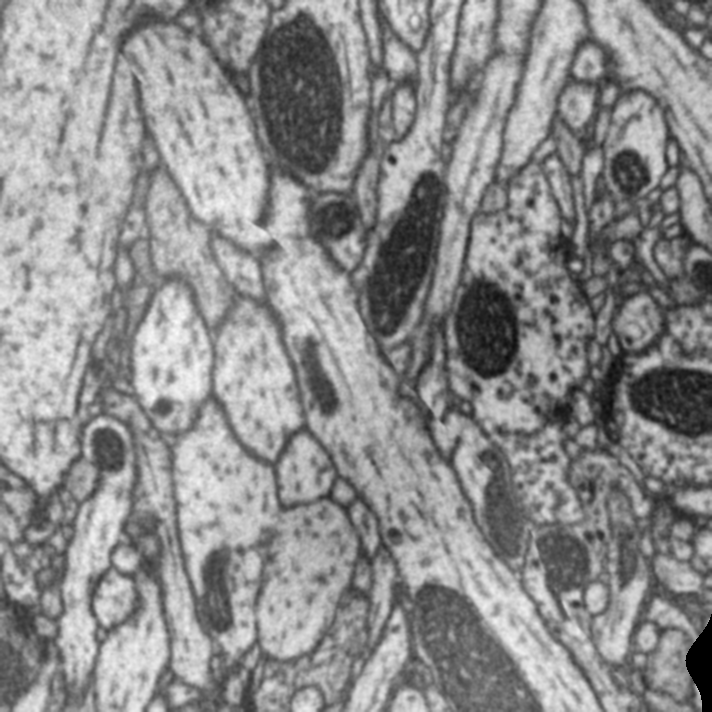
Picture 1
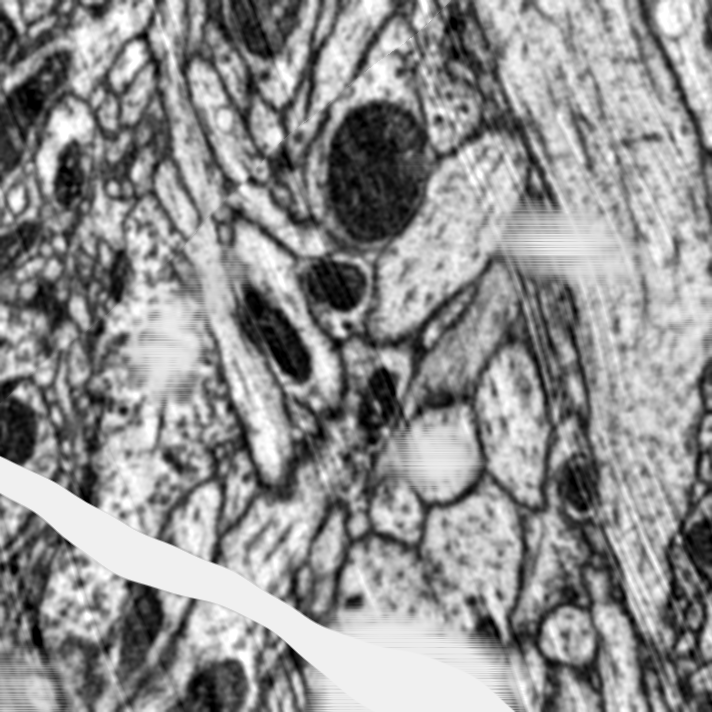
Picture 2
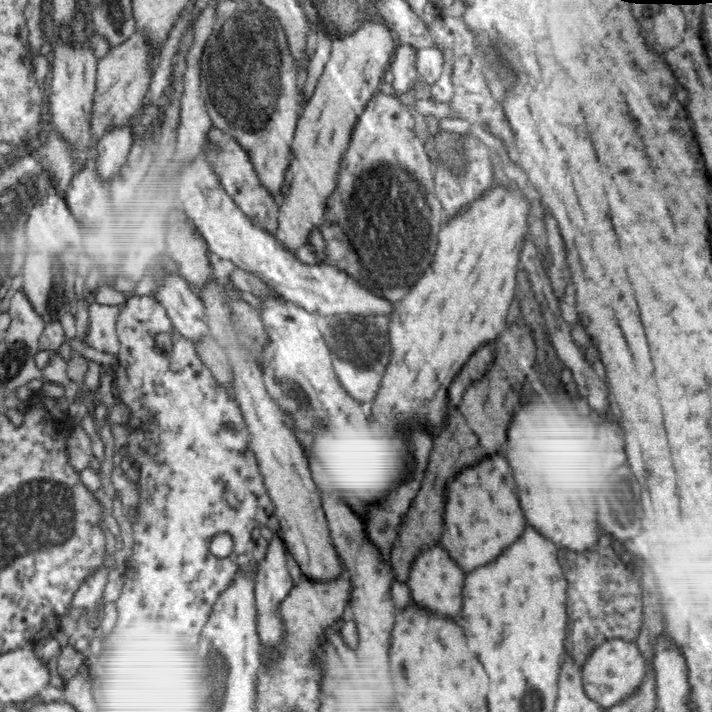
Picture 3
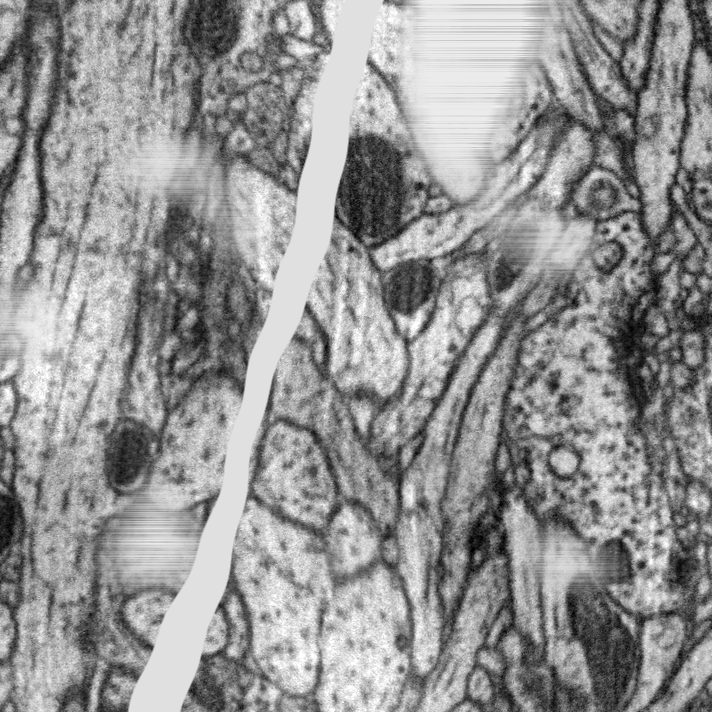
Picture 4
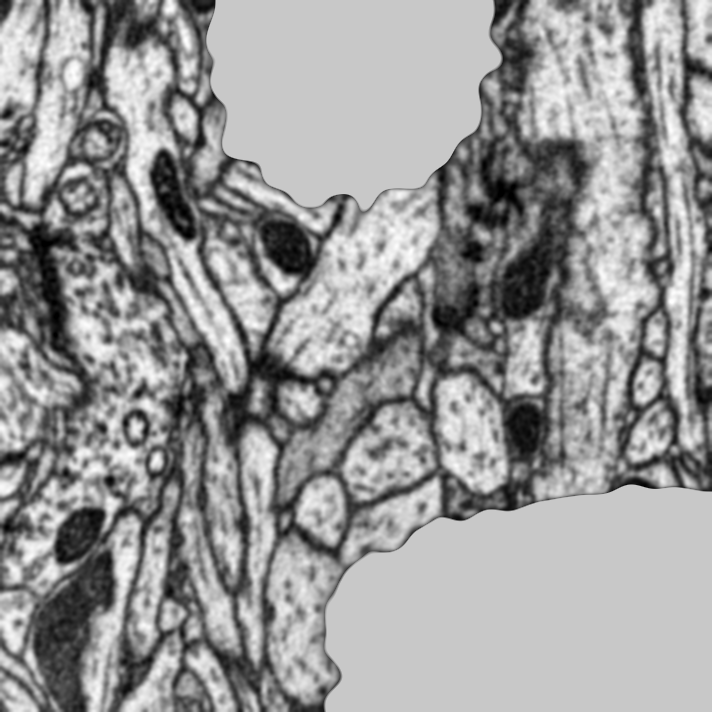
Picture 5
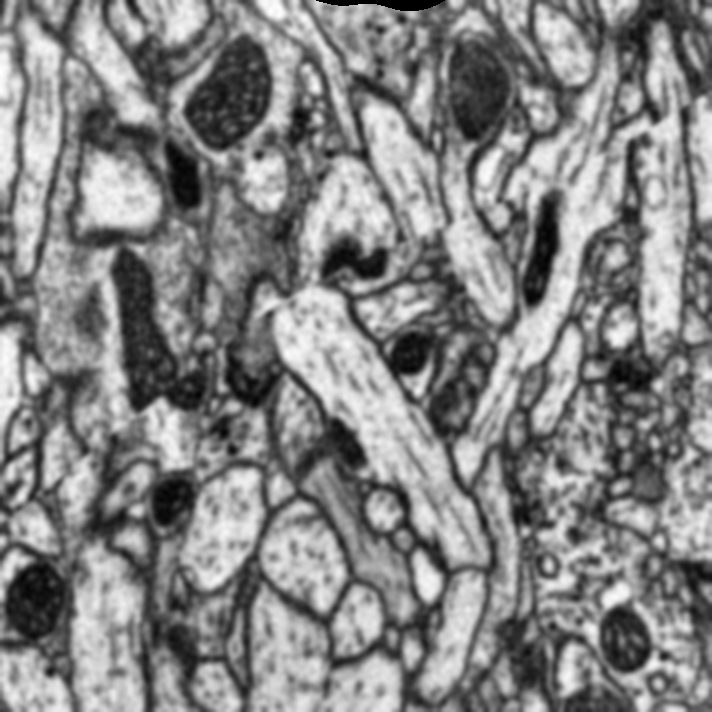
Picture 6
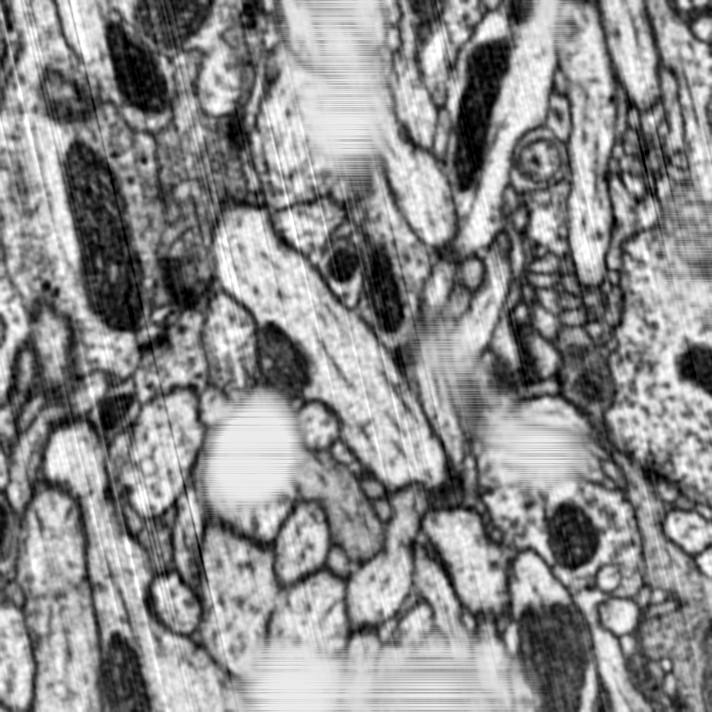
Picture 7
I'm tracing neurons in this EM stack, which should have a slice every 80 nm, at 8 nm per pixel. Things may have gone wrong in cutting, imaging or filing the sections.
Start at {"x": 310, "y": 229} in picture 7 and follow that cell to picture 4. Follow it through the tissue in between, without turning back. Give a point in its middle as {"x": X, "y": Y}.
{"x": 434, "y": 235}

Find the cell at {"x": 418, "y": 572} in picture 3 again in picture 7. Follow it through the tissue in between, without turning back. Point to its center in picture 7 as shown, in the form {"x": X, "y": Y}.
{"x": 302, "y": 545}

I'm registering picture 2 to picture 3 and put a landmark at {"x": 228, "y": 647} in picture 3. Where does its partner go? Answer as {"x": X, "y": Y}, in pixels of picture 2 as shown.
{"x": 159, "y": 613}

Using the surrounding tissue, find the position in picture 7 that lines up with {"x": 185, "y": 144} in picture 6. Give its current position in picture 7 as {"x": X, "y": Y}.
{"x": 134, "y": 43}

